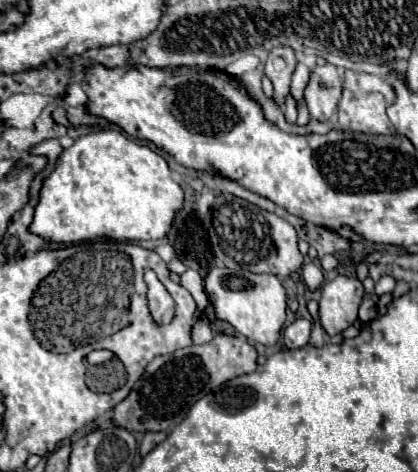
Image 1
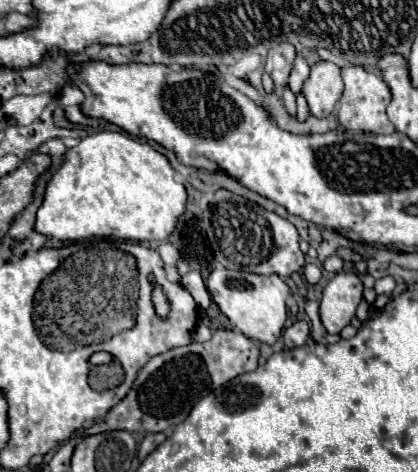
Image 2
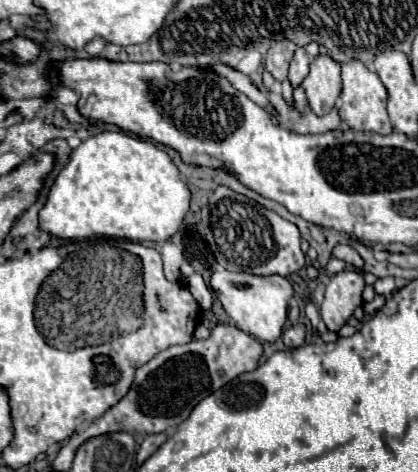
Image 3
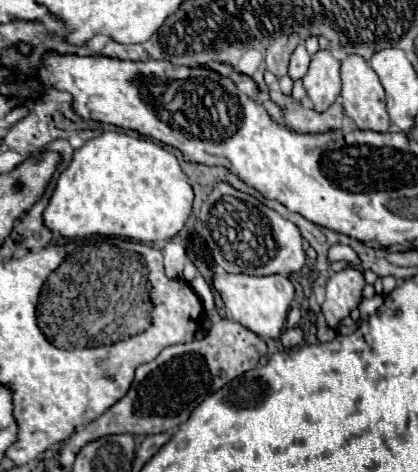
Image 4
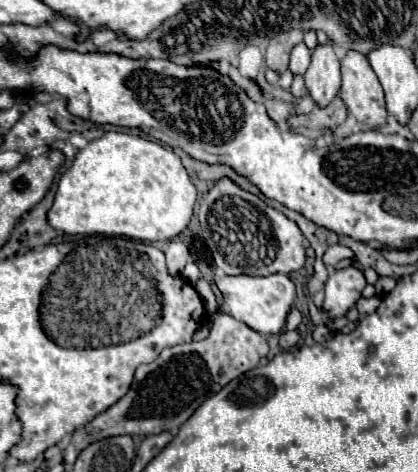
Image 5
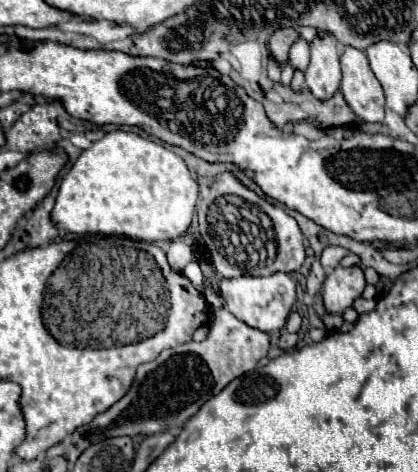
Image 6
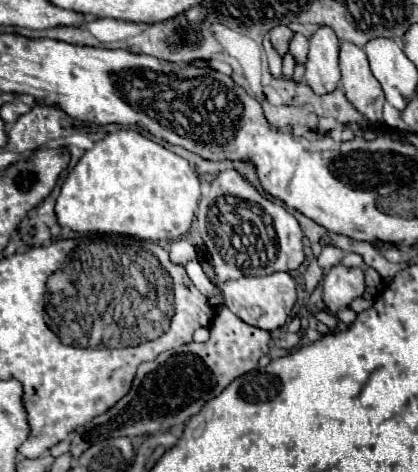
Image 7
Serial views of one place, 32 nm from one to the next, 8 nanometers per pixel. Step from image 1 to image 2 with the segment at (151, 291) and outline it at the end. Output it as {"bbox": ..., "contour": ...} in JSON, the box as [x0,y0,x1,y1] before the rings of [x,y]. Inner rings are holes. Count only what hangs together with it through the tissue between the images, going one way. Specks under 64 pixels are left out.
{"bbox":[148,276,170,318],"contour":[[[148,276],[150,284],[152,284],[152,304],[154,304],[154,310],[160,318],[166,318],[168,312],[170,312],[170,300],[164,296],[162,288],[154,282],[154,276]]]}

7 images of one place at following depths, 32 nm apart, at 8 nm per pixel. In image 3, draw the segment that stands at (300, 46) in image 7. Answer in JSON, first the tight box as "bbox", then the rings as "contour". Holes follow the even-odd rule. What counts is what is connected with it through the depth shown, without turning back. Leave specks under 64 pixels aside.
{"bbox":[288,48,308,88],"contour":[[[298,48],[292,62],[290,62],[290,74],[288,74],[288,80],[292,84],[292,88],[298,88],[304,80],[304,76],[308,76],[308,54],[304,52],[304,48]]]}

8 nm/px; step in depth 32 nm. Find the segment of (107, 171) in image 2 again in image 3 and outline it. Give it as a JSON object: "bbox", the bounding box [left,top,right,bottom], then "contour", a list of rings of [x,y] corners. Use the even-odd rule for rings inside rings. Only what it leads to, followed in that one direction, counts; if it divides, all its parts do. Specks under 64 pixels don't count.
{"bbox":[38,132,190,242],"contour":[[[102,132],[86,138],[72,150],[68,164],[58,172],[50,186],[46,204],[38,212],[40,230],[62,240],[108,236],[132,242],[166,242],[182,224],[190,208],[190,190],[180,180],[180,172],[172,158],[152,142],[142,142],[124,132]]]}

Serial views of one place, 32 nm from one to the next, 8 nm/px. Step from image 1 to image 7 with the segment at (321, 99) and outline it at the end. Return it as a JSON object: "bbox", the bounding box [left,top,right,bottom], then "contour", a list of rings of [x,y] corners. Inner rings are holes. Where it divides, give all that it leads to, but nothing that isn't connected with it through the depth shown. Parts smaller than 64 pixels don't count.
{"bbox":[306,26,340,94],"contour":[[[320,26],[310,38],[310,54],[306,64],[306,84],[316,94],[330,94],[340,82],[338,38],[328,26]]]}

